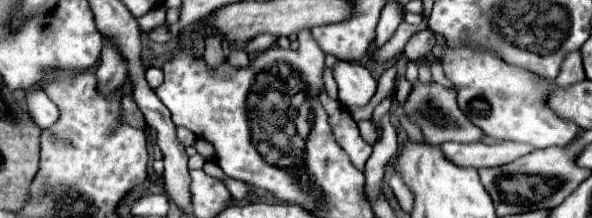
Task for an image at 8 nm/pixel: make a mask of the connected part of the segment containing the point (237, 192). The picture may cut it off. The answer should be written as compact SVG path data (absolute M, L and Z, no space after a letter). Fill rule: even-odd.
M226 178L224 182L226 182L226 188L230 190L234 200L244 200L248 196L248 192L250 192L244 182L238 182L238 180L232 180L232 178Z

